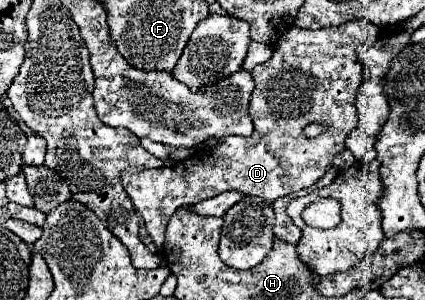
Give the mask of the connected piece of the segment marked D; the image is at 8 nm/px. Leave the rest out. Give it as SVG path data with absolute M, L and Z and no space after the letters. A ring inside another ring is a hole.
M357 19L343 23L339 27L325 27L317 31L291 27L279 39L279 45L273 49L273 57L267 63L253 67L251 71L251 77L255 81L255 89L249 103L251 119L255 125L251 137L235 137L235 135L223 137L215 147L199 149L191 157L171 167L121 173L121 183L125 187L125 193L131 197L135 209L143 215L147 231L153 237L157 249L163 247L163 235L171 215L183 205L199 203L229 189L241 191L243 195L259 195L273 203L277 197L285 197L293 191L307 189L317 179L321 179L323 173L331 167L333 157L345 149L345 137L357 125L355 97L365 79L357 47L364 45L363 43L377 43L377 41L379 41L379 27L367 19ZM315 121L325 123L327 131L315 139L307 139L303 135L303 127Z

